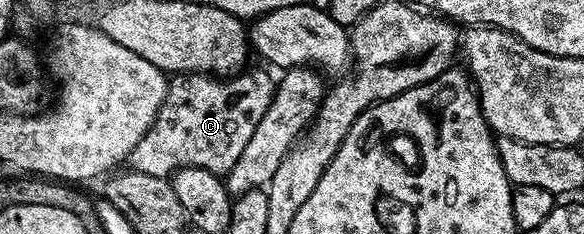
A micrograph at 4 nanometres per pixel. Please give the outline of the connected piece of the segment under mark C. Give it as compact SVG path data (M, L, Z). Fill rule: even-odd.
M244 69L234 76L176 74L167 95L145 136L133 148L130 169L170 179L181 168L205 168L226 176L237 164L245 144L253 140L257 124L269 112L277 89L276 79L263 70Z

